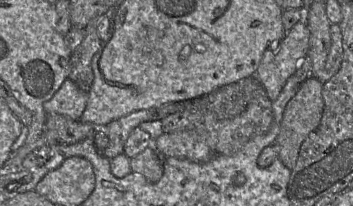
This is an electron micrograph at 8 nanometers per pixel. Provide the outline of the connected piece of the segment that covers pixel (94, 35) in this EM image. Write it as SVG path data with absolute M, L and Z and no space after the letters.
M92 20L85 28L85 37L82 43L72 52L69 64L69 76L82 90L89 92L94 74L92 60L103 46L97 32L96 20Z

